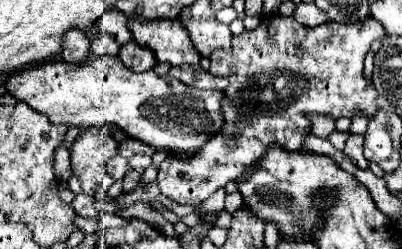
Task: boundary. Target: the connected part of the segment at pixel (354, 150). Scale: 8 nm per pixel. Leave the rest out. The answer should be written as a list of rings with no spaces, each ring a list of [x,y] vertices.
[[[350,134],[348,142],[346,142],[346,148],[344,148],[344,154],[362,170],[368,170],[368,160],[364,158],[362,154],[362,142],[364,142],[364,136],[358,136],[358,134]]]

